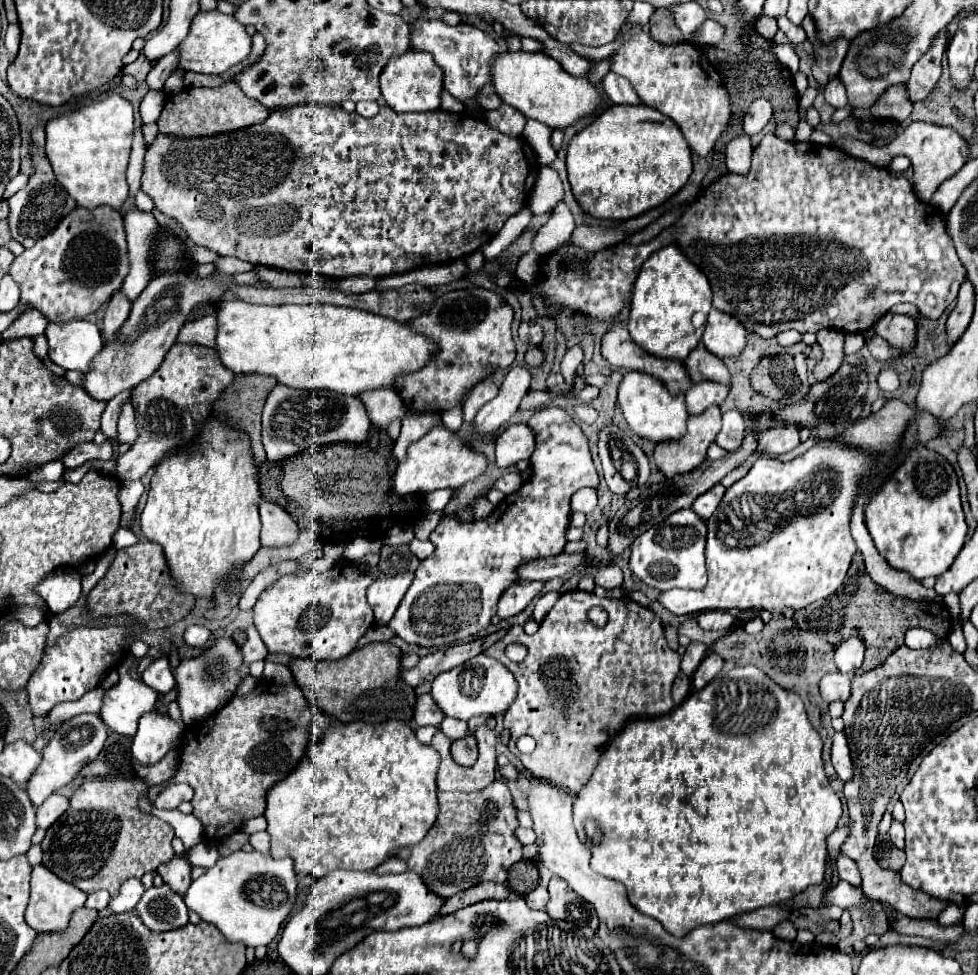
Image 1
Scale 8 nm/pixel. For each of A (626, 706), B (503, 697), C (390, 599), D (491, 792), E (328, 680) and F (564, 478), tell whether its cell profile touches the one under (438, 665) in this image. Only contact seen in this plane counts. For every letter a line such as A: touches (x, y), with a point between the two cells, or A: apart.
A: touches (497, 640)
B: touches (456, 666)
C: apart
D: apart
E: touches (405, 681)
F: touches (456, 643)

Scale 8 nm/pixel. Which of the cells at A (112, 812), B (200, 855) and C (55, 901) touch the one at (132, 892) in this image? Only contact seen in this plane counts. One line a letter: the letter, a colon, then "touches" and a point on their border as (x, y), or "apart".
A: touches (124, 882)
B: apart
C: apart

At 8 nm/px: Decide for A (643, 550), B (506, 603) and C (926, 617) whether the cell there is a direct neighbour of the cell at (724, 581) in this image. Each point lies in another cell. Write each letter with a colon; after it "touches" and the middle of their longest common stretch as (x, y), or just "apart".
A: touches (704, 565)
B: apart
C: touches (830, 594)

